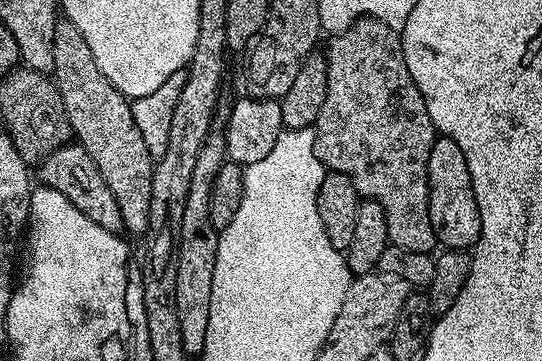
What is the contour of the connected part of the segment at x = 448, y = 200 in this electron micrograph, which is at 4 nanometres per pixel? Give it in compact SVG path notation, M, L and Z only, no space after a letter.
M438 135L431 146L431 158L427 158L429 175L429 213L431 226L438 245L445 250L469 250L481 236L481 215L475 202L475 190L471 186L471 170L467 170L467 158L451 138Z

